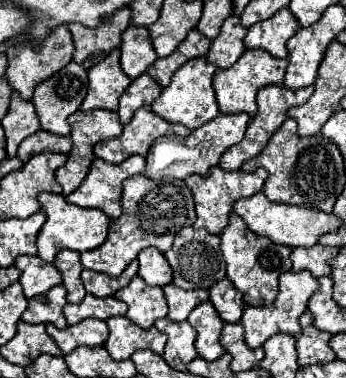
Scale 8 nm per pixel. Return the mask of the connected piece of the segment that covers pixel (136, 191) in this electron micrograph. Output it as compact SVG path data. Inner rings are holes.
M143 174L135 178L127 178L123 182L123 196L121 196L123 214L111 222L107 240L89 252L81 254L81 266L87 270L103 272L115 278L119 272L127 268L139 254L139 250L147 246L155 246L159 252L167 252L173 246L173 238L187 226L195 222L195 206L193 194L183 180L149 180Z

